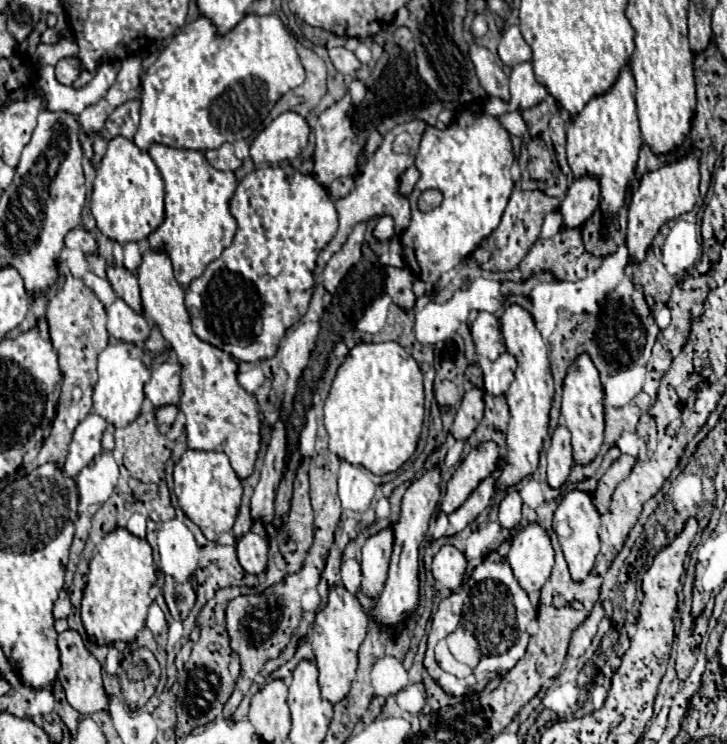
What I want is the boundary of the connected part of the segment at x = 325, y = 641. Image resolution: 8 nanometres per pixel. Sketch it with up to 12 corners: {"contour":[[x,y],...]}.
{"contour":[[332,587],[310,625],[322,697],[346,699],[368,615]]}

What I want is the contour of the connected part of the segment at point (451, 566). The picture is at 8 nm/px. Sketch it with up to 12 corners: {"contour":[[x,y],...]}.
{"contour":[[444,545],[432,561],[434,579],[460,587],[466,557]]}

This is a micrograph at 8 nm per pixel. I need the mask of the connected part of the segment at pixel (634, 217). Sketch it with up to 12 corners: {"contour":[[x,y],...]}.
{"contour":[[698,157],[650,171],[628,207],[626,247],[642,263],[658,229],[698,201]]}

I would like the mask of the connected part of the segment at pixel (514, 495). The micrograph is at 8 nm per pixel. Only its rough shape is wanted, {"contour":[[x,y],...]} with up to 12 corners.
{"contour":[[518,491],[506,493],[498,517],[504,529],[516,529],[522,521]]}

